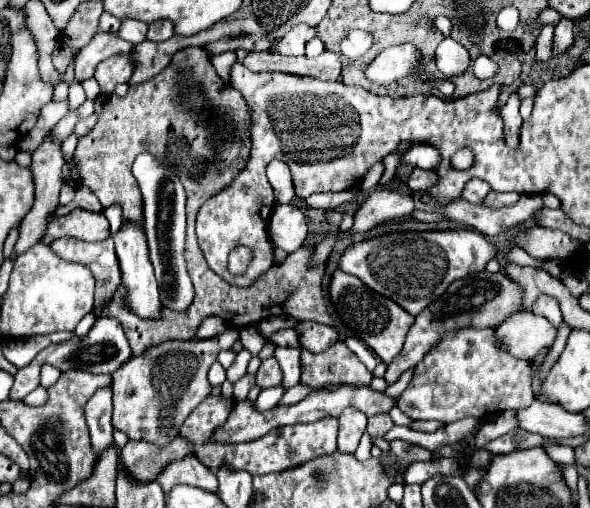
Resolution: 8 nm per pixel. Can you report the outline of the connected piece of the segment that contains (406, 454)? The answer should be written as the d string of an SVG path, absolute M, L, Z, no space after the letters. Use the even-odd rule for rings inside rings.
M390 441L390 449L392 453L396 455L398 459L398 465L400 465L400 471L404 473L406 465L418 461L428 461L431 460L432 453L423 447L418 447L418 445L410 445L406 441Z

